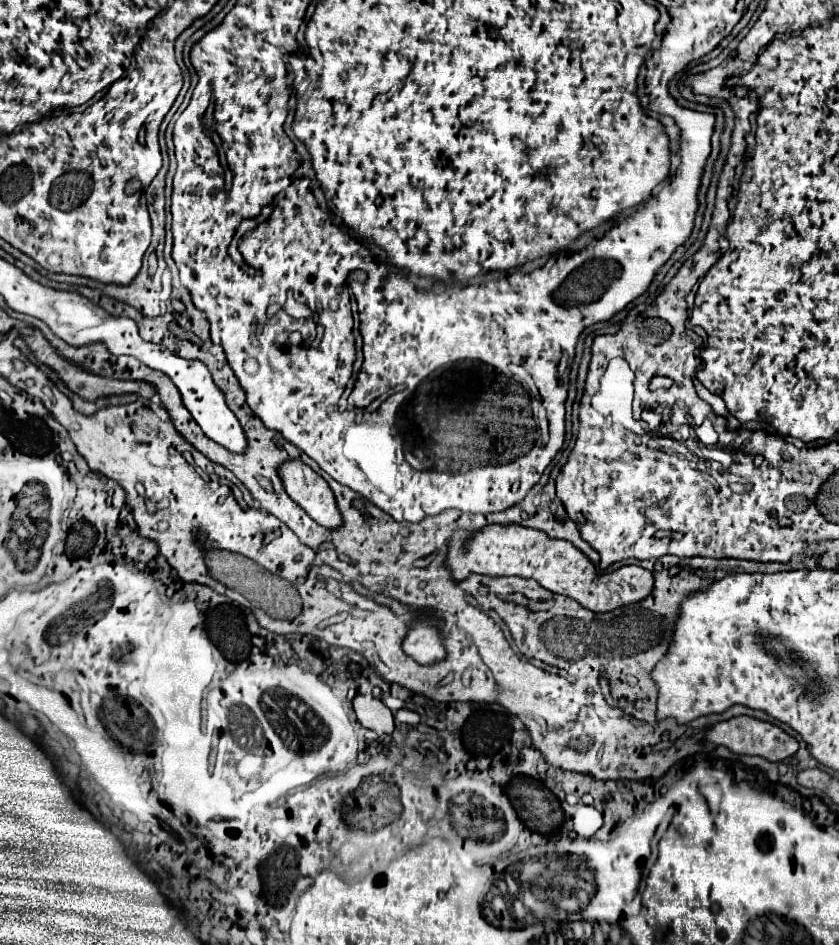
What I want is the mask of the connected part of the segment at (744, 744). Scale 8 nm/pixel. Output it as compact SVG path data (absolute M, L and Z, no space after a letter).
M740 715L740 717L732 717L728 721L716 723L710 733L706 735L706 739L714 745L724 745L734 753L742 753L742 755L760 755L768 761L782 761L792 757L798 751L798 741L794 737L790 737L784 729L780 729L774 723L768 721L760 721L748 715Z

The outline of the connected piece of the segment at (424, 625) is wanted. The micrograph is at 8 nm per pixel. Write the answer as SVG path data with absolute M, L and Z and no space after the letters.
M416 619L404 639L404 651L414 661L428 665L446 655L436 625L428 619Z

